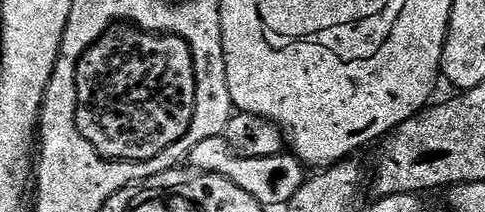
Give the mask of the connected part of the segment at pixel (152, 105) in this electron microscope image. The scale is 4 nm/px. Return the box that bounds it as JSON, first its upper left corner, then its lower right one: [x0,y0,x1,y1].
[75,25,197,162]

